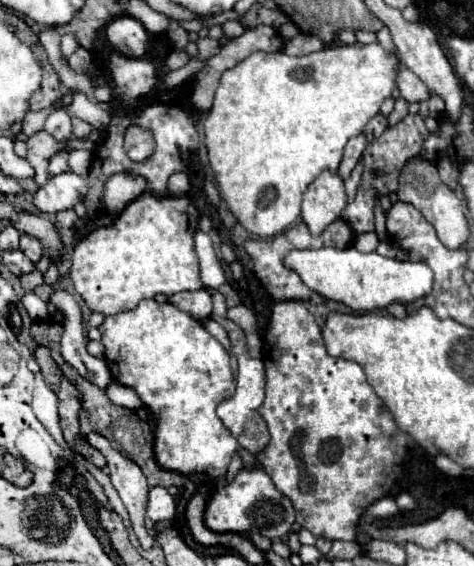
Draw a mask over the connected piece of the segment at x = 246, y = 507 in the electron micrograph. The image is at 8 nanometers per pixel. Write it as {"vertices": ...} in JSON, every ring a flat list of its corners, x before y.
{"vertices":[[241,469,229,485,213,493,205,511,205,525,215,533,257,531,269,539,281,539,291,531,293,523,295,509,291,499,279,493,269,475,261,469]]}

